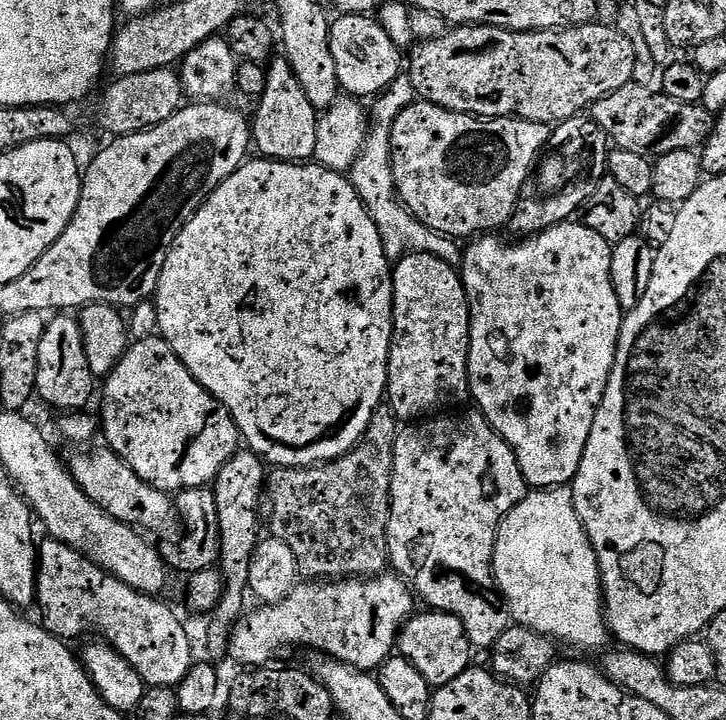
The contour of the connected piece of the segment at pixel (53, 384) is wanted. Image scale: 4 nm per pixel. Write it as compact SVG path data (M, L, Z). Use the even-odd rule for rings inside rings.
M60 314L49 321L40 344L36 384L39 398L41 396L46 403L62 409L62 412L74 414L86 410L84 408L91 402L95 388L97 391L98 382L90 370L79 321L70 317Z

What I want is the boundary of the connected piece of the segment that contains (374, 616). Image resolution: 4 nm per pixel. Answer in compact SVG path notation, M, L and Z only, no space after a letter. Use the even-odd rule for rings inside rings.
M384 574L365 580L344 578L339 582L308 582L305 588L297 587L280 603L260 606L252 617L249 615L233 628L231 659L241 660L246 664L244 666L267 665L271 661L268 659L272 656L273 636L280 644L304 643L308 648L317 648L320 654L327 654L333 660L341 660L361 670L379 669L393 651L398 629L414 612L414 596L409 585L392 576Z

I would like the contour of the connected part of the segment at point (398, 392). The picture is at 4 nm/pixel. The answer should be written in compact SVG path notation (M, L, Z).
M410 252L399 257L390 272L395 332L392 349L388 352L386 396L389 401L392 399L392 408L400 416L423 417L432 412L431 408L454 399L466 388L472 312L468 309L468 296L459 271L448 263L445 257L431 256L429 252Z

